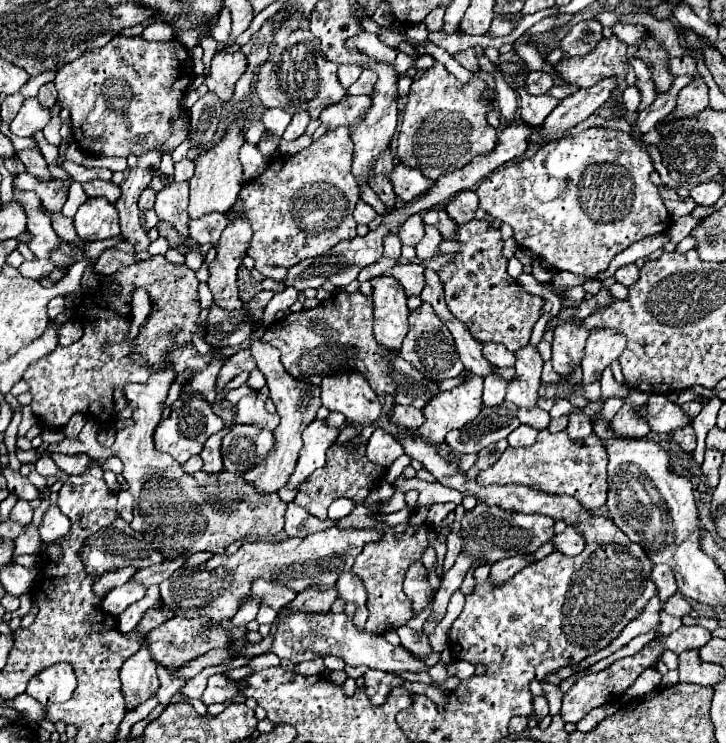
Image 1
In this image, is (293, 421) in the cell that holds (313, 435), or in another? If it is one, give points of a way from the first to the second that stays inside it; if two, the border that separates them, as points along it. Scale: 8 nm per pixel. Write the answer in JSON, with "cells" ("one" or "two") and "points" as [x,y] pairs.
{"cells":"two","points":[[286,485],[296,469],[299,453],[303,446],[302,434],[314,420],[317,420]]}

